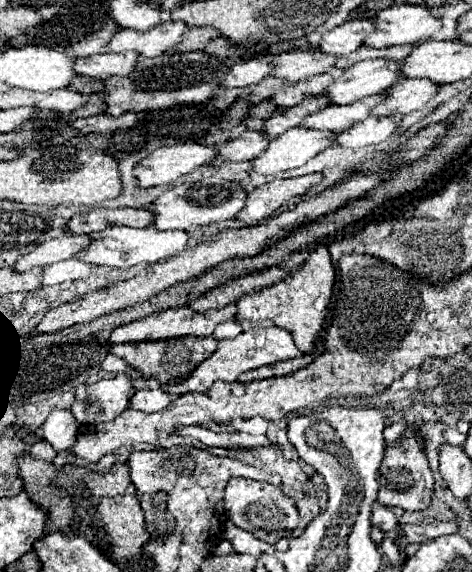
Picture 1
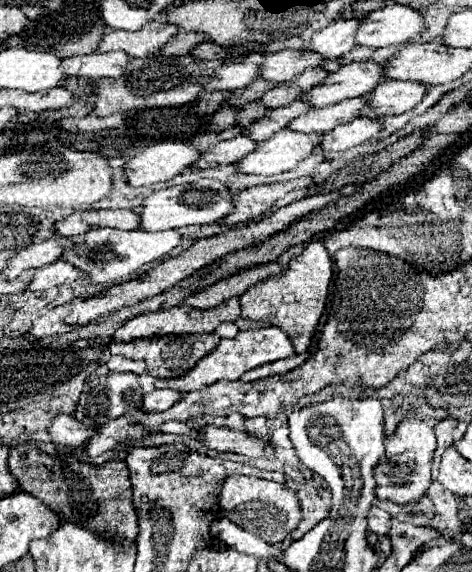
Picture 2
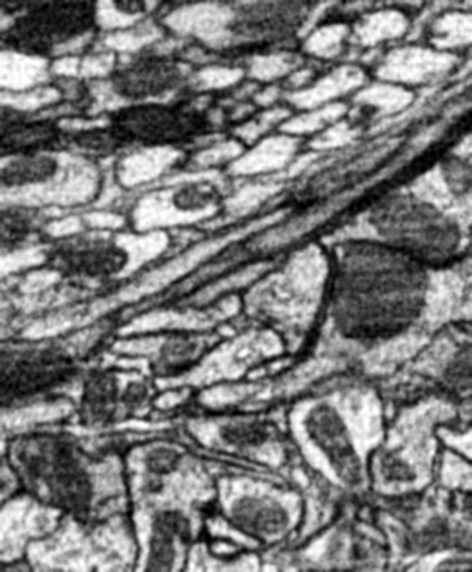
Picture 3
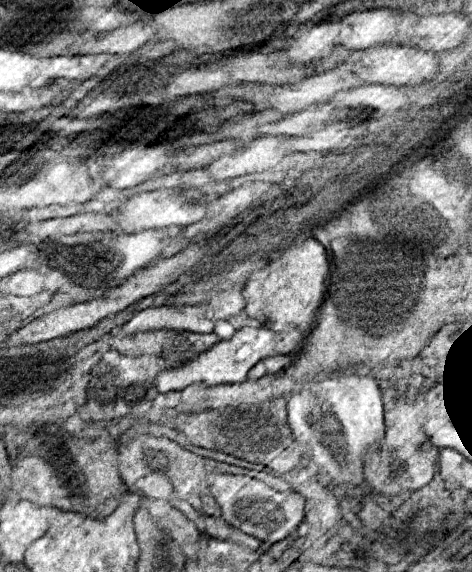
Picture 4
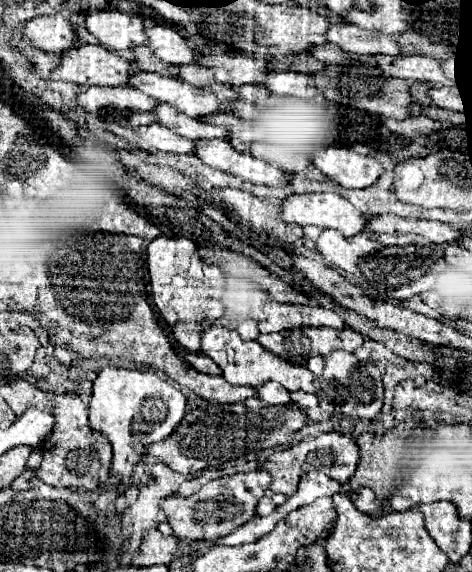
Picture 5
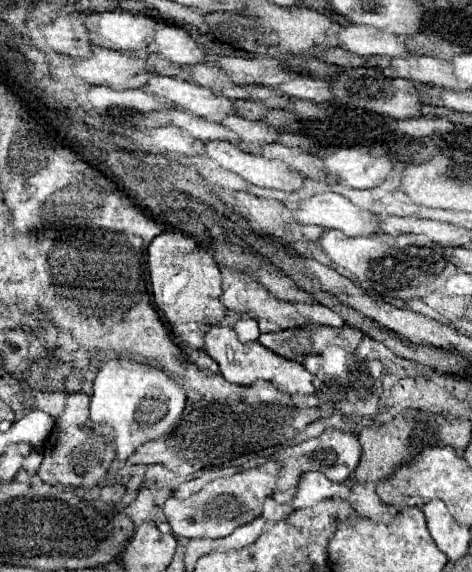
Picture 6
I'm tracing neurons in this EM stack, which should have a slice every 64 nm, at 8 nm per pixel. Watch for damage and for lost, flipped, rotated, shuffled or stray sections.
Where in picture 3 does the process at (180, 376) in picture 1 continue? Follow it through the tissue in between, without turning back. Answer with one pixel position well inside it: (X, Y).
(171, 353)

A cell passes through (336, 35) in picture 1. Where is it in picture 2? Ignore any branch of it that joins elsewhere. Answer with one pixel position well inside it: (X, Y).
(336, 40)

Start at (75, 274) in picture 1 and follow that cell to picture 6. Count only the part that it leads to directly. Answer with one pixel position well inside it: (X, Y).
(461, 285)

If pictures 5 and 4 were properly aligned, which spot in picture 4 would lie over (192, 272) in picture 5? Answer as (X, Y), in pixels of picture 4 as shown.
(279, 272)

